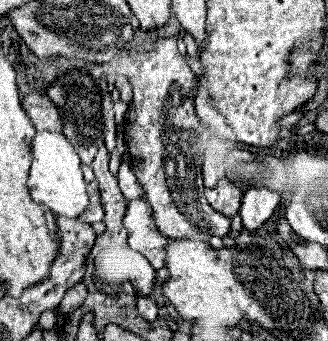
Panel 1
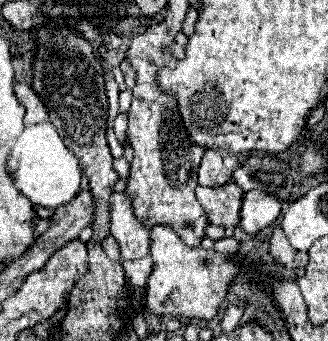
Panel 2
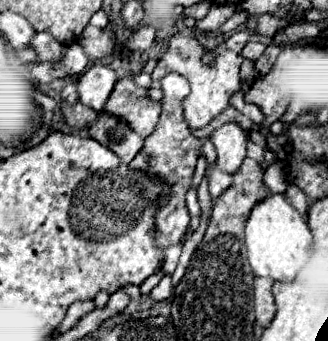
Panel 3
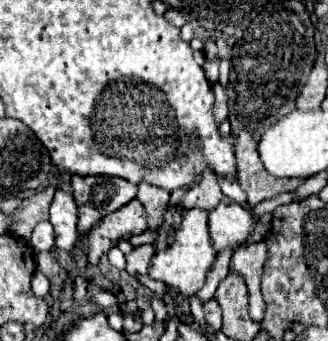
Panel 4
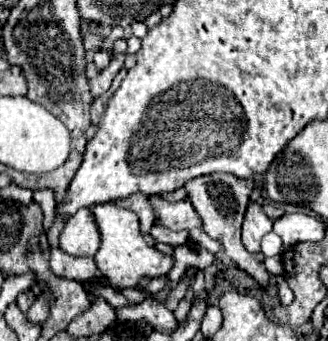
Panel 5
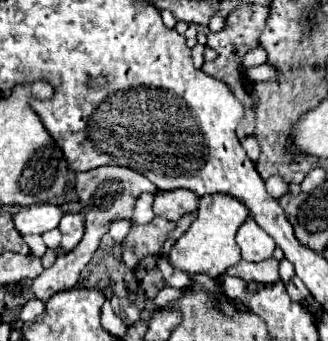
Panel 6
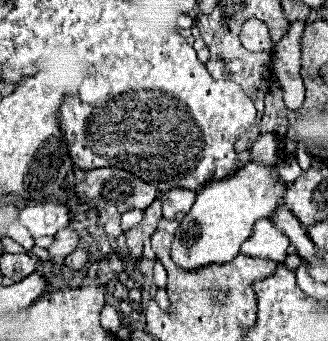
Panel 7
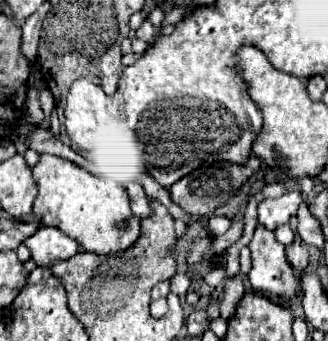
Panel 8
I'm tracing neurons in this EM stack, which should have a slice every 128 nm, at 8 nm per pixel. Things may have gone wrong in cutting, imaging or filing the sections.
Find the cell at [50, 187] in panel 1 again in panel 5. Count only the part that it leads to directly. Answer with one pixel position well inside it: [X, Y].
[15, 131]

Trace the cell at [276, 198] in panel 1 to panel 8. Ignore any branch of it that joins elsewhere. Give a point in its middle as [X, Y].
[269, 273]

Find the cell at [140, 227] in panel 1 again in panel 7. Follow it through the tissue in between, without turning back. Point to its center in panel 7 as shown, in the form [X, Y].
[268, 243]

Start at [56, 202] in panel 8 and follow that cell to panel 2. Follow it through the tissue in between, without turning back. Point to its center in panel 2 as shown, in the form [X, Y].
[192, 283]

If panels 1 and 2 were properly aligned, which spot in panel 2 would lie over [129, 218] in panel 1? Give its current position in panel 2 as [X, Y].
[129, 211]

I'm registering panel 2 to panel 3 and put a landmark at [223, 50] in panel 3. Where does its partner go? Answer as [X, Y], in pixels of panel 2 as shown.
[156, 310]

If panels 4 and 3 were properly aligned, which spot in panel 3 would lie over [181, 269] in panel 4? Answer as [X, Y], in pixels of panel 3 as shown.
[218, 89]

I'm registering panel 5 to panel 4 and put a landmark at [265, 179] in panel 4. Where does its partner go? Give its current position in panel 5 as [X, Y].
[59, 183]

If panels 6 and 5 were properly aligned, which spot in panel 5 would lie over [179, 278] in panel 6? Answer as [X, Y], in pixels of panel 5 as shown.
[149, 280]

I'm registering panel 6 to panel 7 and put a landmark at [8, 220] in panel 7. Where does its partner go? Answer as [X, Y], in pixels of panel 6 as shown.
[12, 216]

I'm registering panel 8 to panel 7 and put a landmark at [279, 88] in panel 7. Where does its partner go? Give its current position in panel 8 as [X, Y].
[48, 81]

